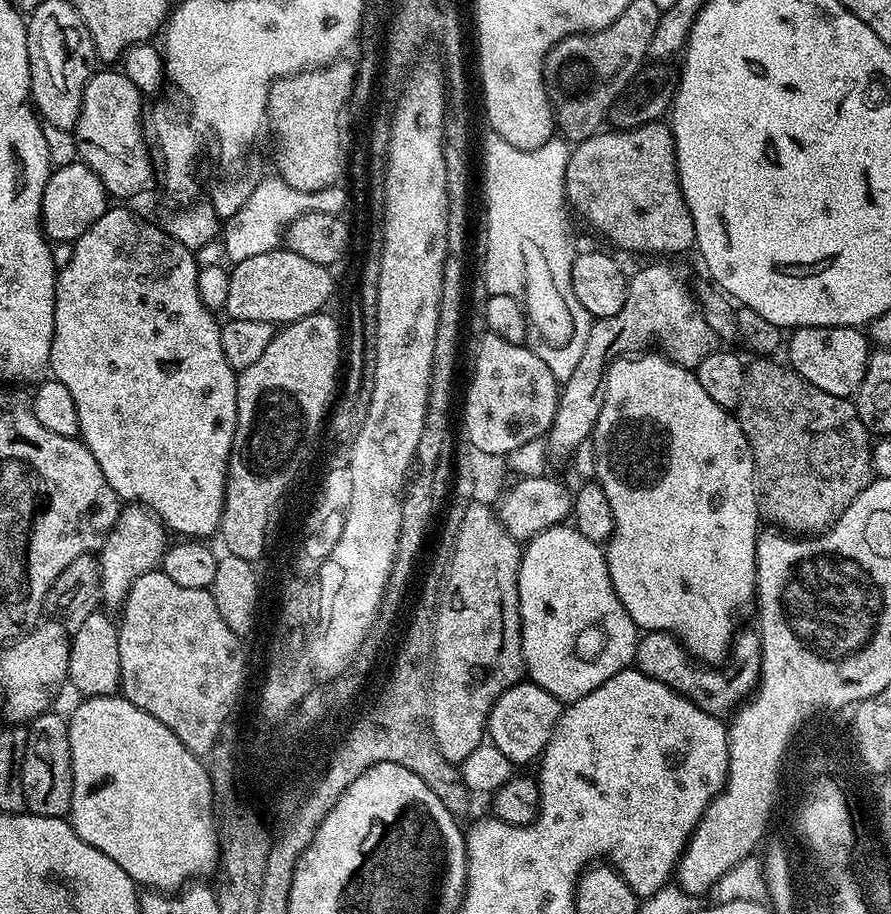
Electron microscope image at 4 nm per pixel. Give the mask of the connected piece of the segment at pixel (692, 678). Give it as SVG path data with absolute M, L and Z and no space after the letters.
M741 627L722 666L709 666L690 655L680 640L671 632L644 632L636 641L636 671L670 686L682 694L694 706L706 710L711 716L727 717L755 693L762 670L762 646L760 634L755 627Z

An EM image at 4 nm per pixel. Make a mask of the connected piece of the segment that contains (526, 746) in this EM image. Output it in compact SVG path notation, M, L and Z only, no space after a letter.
M531 682L515 684L494 702L488 715L487 739L498 750L502 750L506 758L512 760L513 765L528 764L531 760L533 763L552 737L561 711L562 701L554 698L554 694L542 690L542 686Z

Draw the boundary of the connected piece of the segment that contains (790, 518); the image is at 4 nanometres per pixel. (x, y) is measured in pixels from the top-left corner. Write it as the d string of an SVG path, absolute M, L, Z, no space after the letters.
M756 358L745 367L746 381L743 383L742 397L738 406L734 409L734 415L739 422L741 429L745 431L748 444L751 447L752 461L755 464L756 476L756 504L759 506L761 517L765 521L769 520L769 525L783 530L788 534L819 534L827 532L835 524L838 517L858 498L858 494L863 488L868 487L873 479L872 471L872 448L870 447L870 433L862 426L862 418L858 418L858 410L851 399L827 394L810 382L806 382L795 371L787 365L782 365L772 361L772 358Z

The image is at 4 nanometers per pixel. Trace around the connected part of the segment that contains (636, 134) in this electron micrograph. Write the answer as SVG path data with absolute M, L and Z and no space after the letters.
M653 122L643 124L637 128L626 128L623 130L601 130L595 136L588 136L579 141L569 151L568 165L566 166L566 178L564 179L564 195L567 203L576 207L576 212L596 232L601 232L610 243L624 252L684 252L690 249L696 242L696 231L694 230L694 218L686 206L686 198L682 194L680 175L676 169L676 143L671 127L664 122Z

